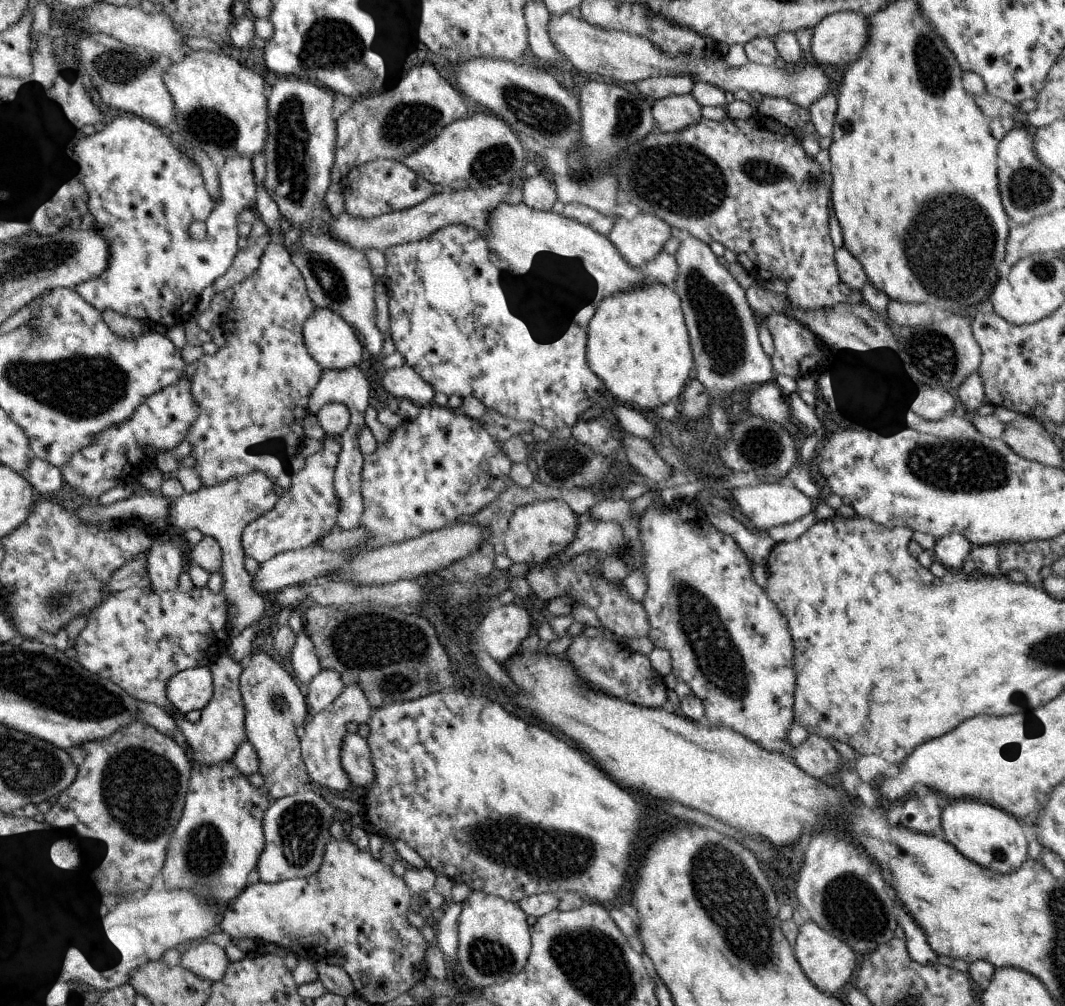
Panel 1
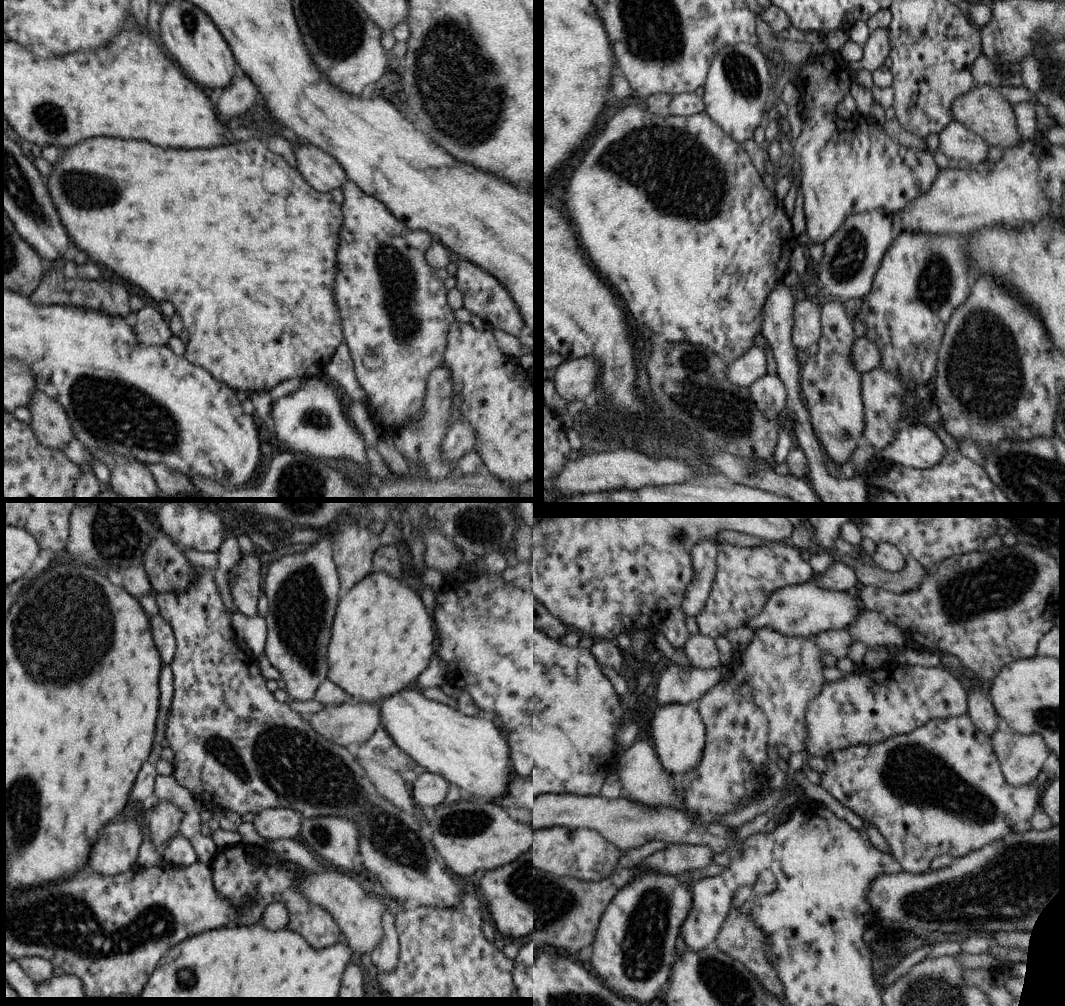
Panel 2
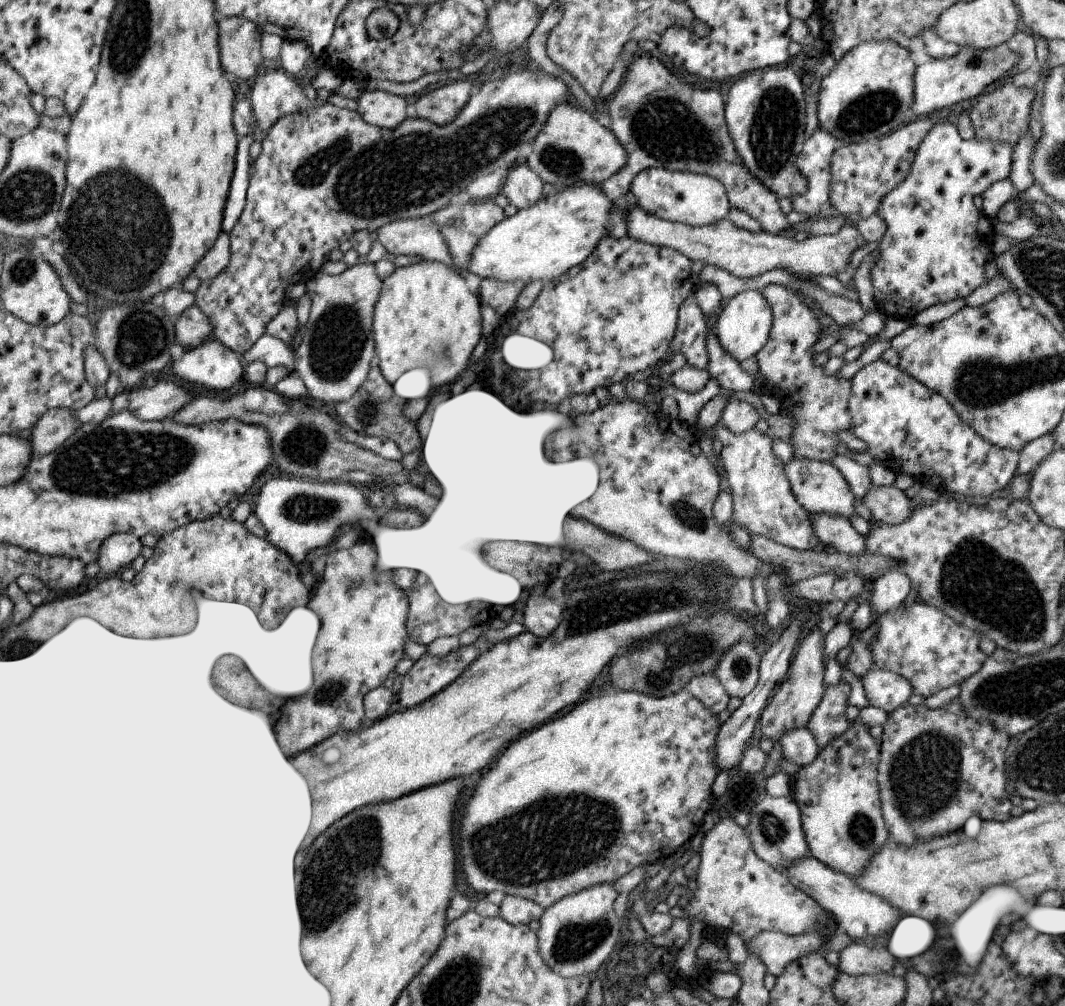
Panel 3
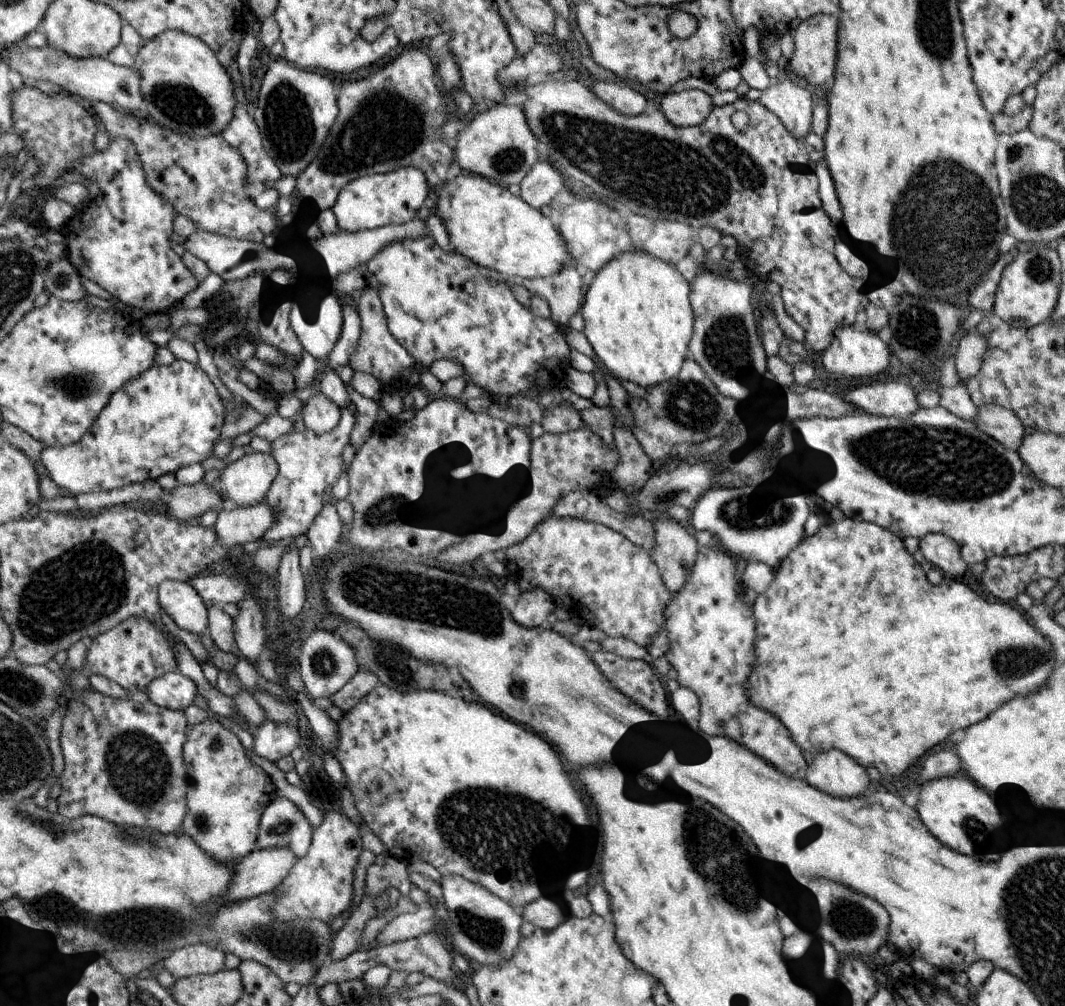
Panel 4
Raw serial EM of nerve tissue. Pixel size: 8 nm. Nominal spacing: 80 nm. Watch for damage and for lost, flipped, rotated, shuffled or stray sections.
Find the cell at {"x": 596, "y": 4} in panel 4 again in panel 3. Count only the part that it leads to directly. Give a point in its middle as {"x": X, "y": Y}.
{"x": 436, "y": 44}

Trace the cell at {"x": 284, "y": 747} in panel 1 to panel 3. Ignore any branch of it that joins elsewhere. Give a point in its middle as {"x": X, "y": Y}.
{"x": 790, "y": 707}

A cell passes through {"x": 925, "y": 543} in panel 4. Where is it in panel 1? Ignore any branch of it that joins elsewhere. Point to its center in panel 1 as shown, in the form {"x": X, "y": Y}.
{"x": 954, "y": 550}

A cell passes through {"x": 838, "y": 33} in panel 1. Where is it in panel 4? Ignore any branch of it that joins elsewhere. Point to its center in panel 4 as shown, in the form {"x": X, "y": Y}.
{"x": 816, "y": 40}

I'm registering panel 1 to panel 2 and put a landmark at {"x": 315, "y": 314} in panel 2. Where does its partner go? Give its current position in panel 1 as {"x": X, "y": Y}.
{"x": 792, "y": 608}

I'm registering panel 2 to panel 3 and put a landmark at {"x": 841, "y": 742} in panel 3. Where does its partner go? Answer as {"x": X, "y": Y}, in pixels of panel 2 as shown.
{"x": 893, "y": 380}

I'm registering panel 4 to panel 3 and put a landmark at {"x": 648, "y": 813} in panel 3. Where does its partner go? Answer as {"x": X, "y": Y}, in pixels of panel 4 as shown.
{"x": 416, "y": 813}

